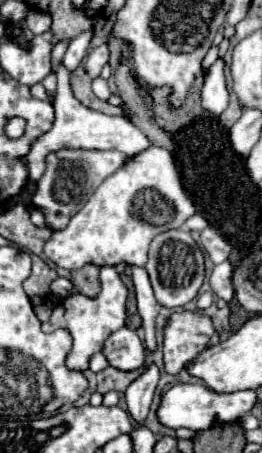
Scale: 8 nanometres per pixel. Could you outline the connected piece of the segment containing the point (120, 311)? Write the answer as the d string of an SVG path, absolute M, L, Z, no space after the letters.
M102 266L100 268L100 286L102 286L100 294L94 296L94 298L84 296L80 292L74 292L68 298L60 300L54 306L52 316L42 324L44 332L52 332L56 328L70 330L70 334L74 338L74 348L72 348L72 352L66 358L66 368L68 370L76 370L76 372L88 370L90 358L104 348L106 338L112 332L116 332L116 330L120 330L124 326L124 320L126 320L124 304L126 304L126 298L128 298L128 290L126 290L124 282L120 280L120 276L118 276L114 266Z

